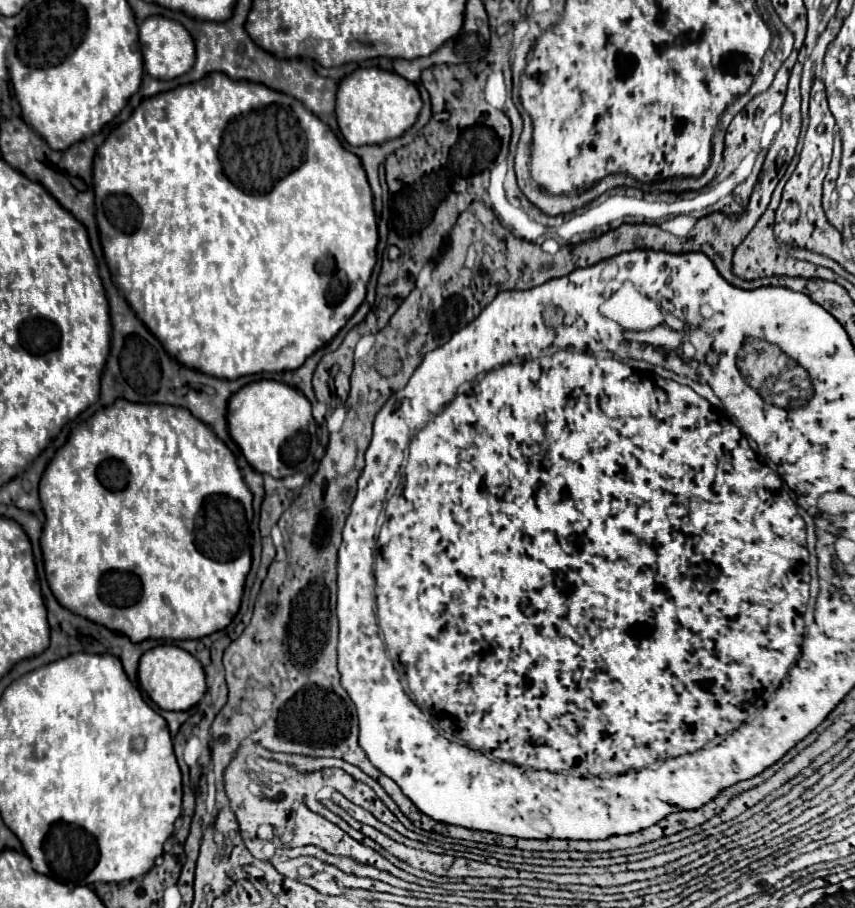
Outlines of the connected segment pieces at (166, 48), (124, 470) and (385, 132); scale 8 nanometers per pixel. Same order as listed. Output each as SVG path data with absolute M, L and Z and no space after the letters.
M153 17L145 19L139 27L139 43L143 51L143 61L145 61L145 71L155 77L155 79L175 79L183 73L187 73L193 63L195 63L195 45L191 35L185 31L185 27L173 19L165 17Z
M117 399L113 405L97 411L91 419L73 429L69 441L57 451L41 477L39 497L47 519L41 535L47 581L57 601L71 613L99 623L115 633L123 633L133 643L141 643L145 639L201 639L205 635L225 629L233 621L235 613L239 611L245 577L251 569L249 521L253 513L253 497L243 483L233 453L221 439L215 437L215 433L205 423L195 419L187 409L169 405L143 405Z
M357 69L337 89L337 123L349 145L379 145L401 137L421 111L421 95L413 83L393 71Z

